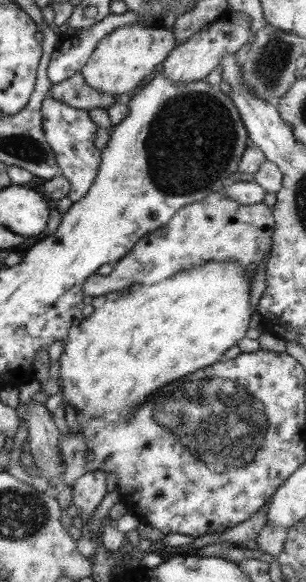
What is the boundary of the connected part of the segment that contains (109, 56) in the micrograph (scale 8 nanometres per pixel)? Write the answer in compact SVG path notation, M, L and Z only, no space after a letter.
M141 22L137 24L127 24L117 30L113 30L107 38L103 38L97 48L93 50L89 62L83 66L81 76L85 84L97 92L105 92L109 96L119 96L119 94L131 94L145 76L155 72L155 66L165 62L165 58L175 50L177 40L175 34L167 28L159 26L145 26Z

